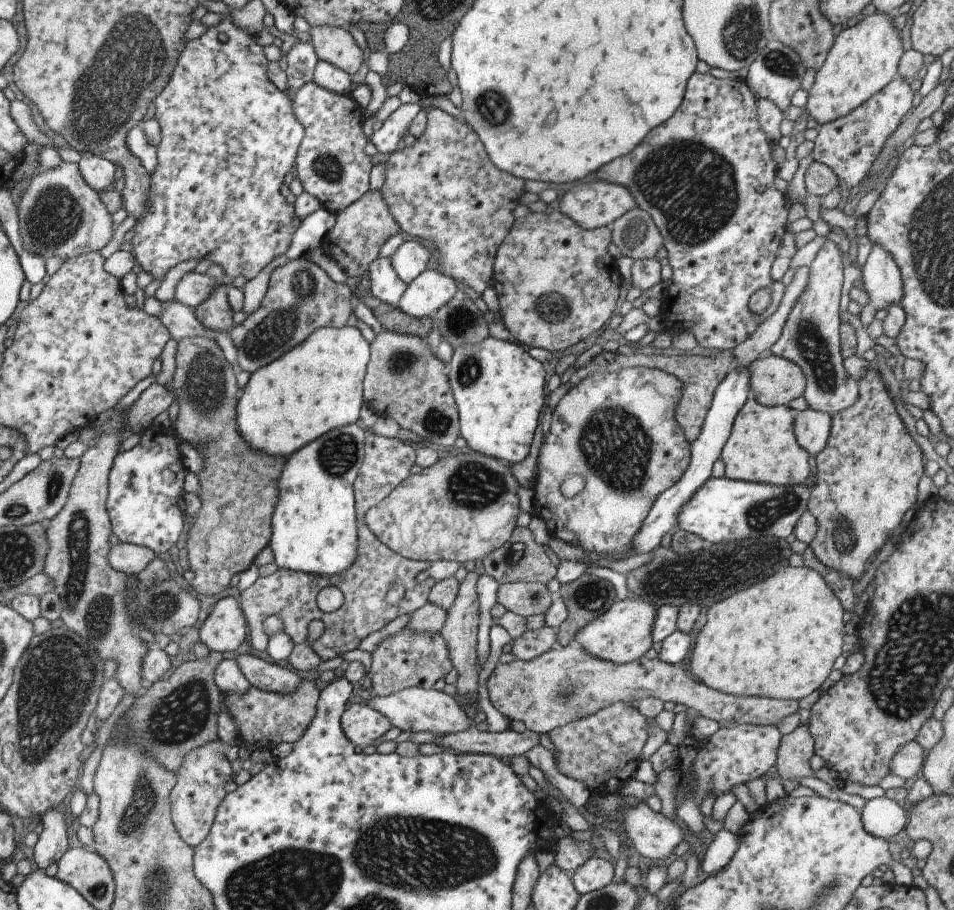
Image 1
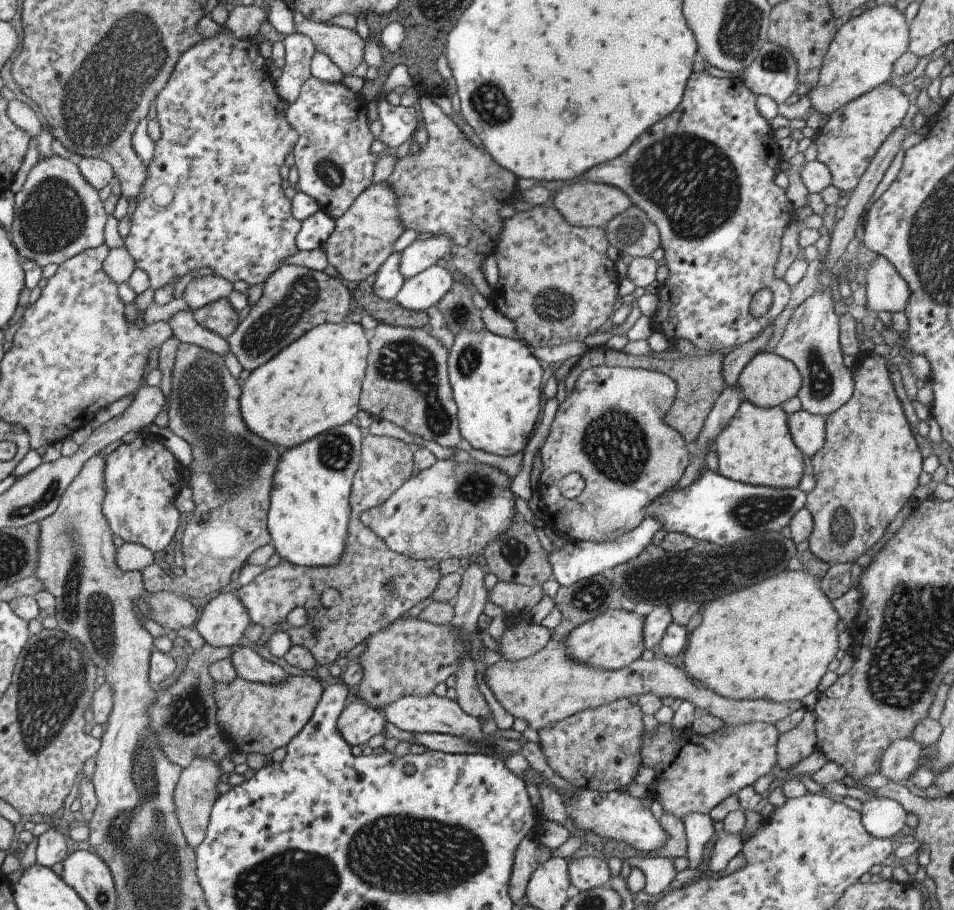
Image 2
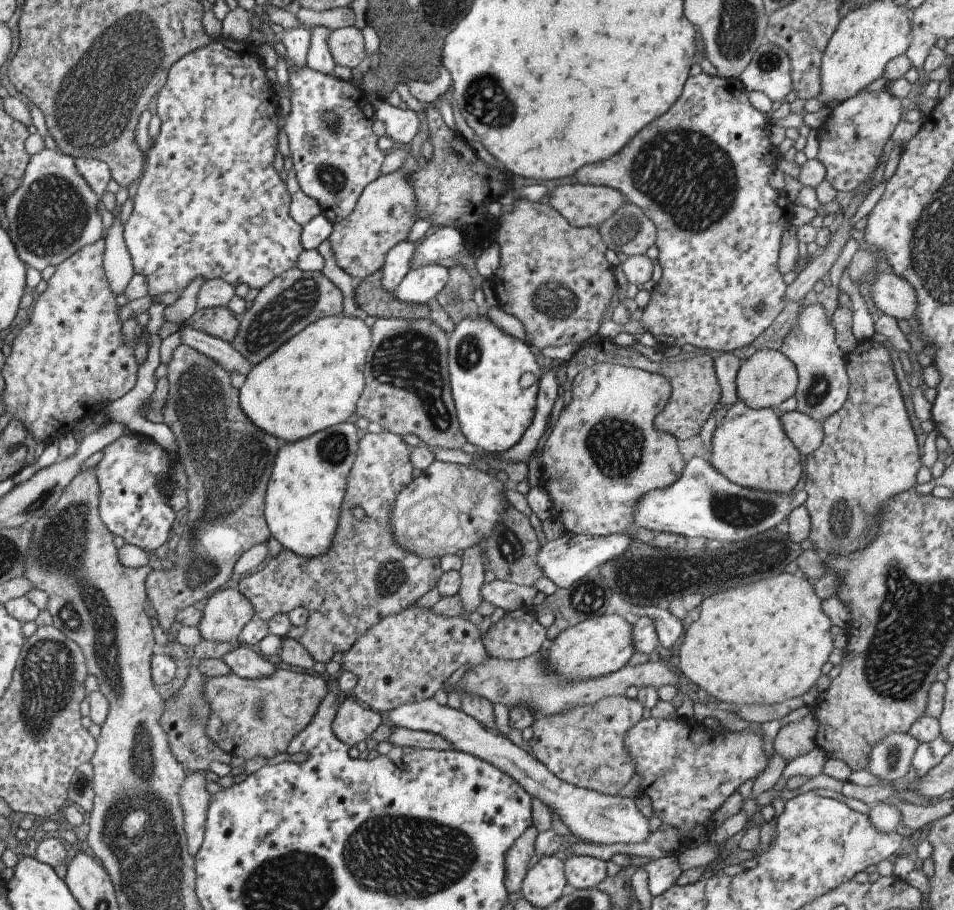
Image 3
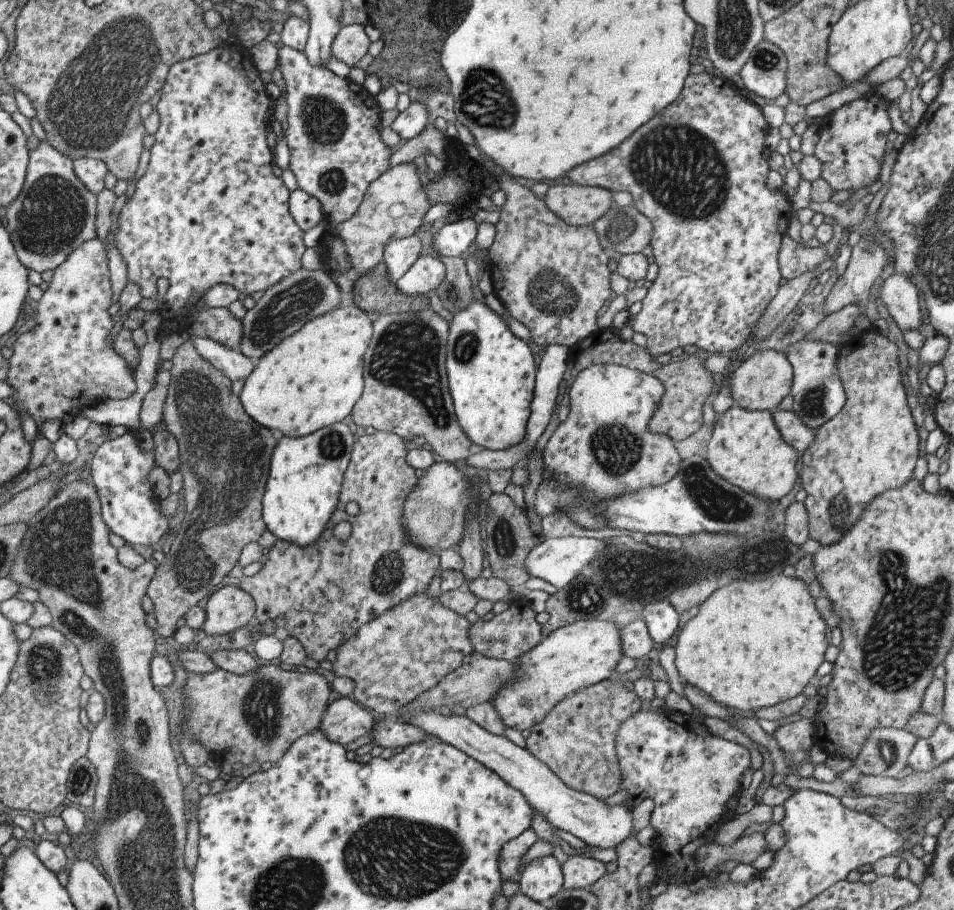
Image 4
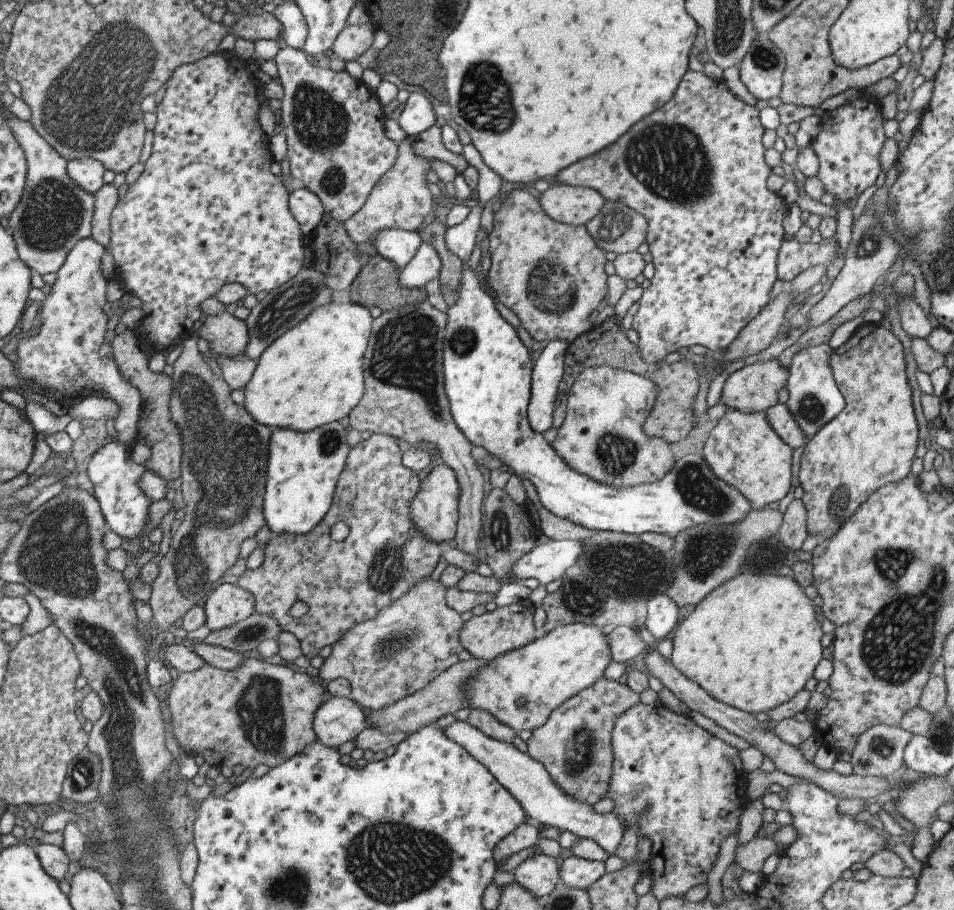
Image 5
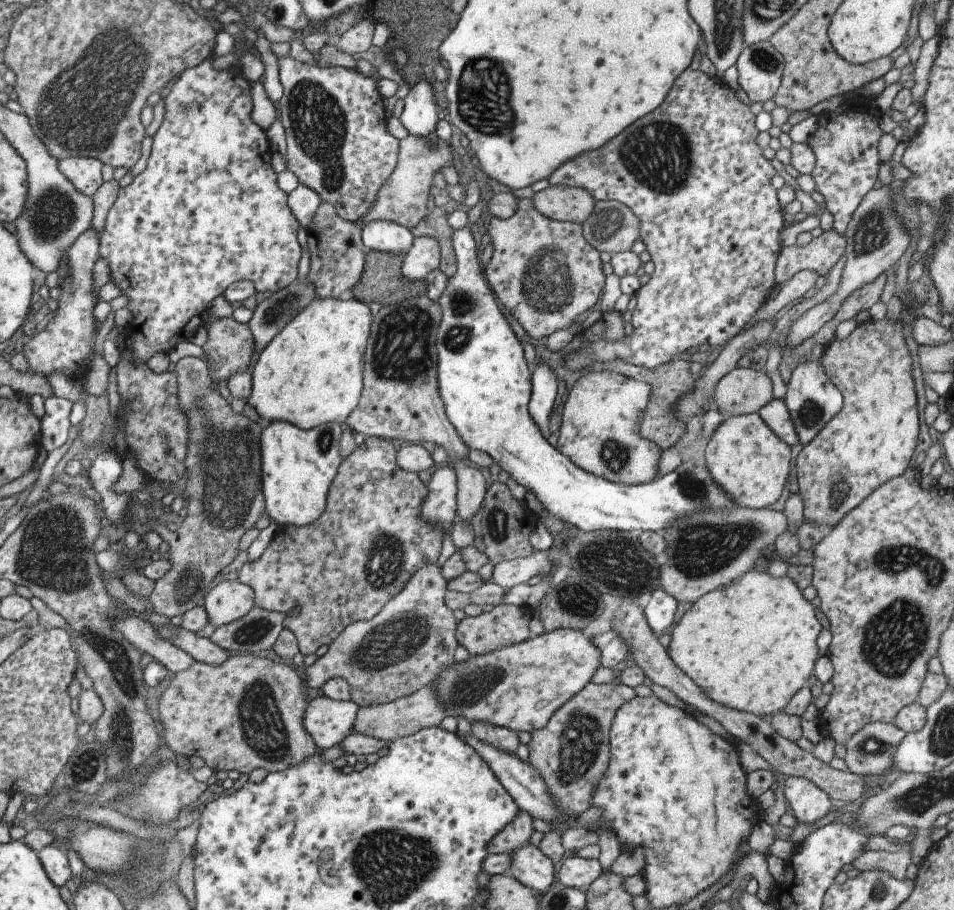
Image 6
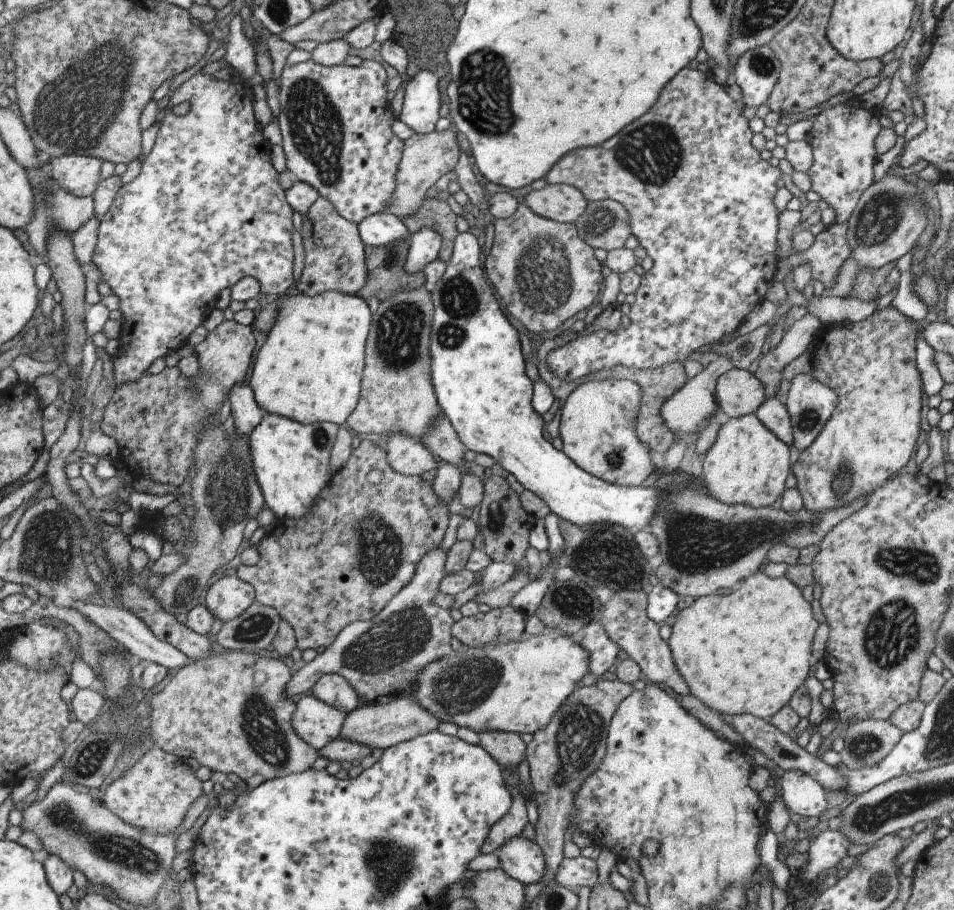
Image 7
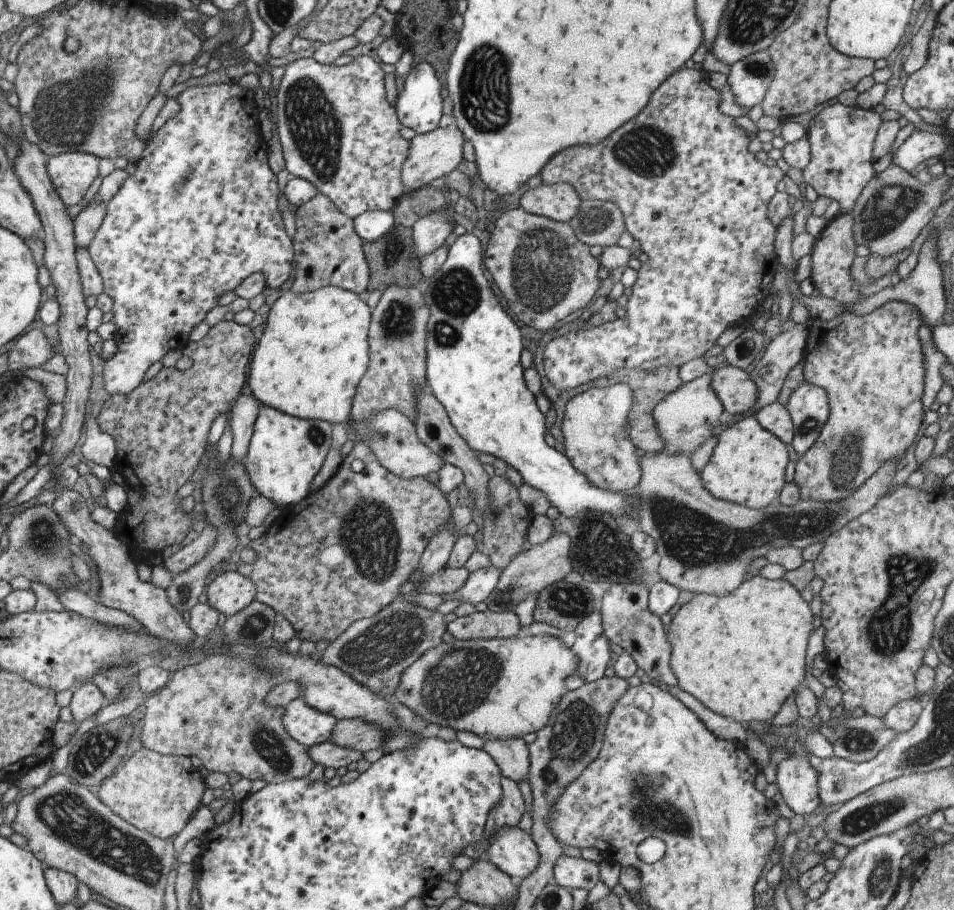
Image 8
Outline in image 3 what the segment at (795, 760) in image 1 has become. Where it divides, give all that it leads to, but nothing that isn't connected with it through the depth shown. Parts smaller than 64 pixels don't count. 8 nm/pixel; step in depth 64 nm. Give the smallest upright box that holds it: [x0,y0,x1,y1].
[774,714,818,764]

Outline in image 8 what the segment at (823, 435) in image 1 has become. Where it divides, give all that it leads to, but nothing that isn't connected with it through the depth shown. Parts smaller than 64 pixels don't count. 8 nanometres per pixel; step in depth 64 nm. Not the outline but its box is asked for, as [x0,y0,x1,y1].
[754,402,795,444]

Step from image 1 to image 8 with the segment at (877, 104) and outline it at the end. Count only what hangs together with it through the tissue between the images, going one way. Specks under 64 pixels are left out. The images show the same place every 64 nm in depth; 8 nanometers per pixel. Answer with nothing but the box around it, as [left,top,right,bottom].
[801,103,883,213]

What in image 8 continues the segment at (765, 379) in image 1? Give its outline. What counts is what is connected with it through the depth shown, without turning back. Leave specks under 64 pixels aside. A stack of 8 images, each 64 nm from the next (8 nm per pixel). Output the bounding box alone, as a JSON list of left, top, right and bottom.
[711,365,757,415]

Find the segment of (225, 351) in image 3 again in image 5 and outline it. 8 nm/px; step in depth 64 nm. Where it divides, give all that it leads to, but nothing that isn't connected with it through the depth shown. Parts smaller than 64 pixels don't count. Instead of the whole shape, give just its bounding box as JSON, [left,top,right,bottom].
[197,337,256,390]

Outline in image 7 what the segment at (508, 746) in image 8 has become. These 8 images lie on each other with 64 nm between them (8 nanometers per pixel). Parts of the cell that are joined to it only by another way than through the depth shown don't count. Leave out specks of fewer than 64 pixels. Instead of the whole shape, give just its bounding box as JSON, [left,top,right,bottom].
[480,731,527,771]

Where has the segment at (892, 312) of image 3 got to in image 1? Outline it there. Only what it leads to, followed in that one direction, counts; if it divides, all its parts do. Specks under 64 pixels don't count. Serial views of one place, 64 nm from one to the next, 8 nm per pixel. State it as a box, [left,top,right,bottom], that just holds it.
[860,242,903,327]

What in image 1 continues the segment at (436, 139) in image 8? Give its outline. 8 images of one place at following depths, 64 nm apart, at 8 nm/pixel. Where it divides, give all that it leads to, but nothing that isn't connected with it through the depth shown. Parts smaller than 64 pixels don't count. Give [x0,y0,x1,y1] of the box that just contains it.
[324,191,401,278]

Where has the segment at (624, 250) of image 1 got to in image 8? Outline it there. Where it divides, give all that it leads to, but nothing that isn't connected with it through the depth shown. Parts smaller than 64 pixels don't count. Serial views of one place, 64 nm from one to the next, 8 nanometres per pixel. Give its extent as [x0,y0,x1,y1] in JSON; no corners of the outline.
[568,201,625,246]

